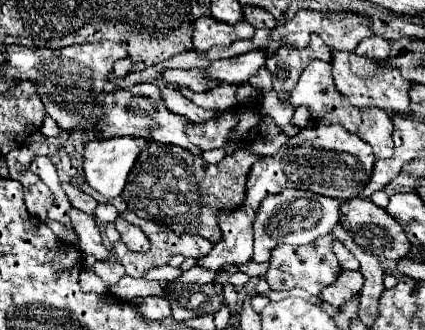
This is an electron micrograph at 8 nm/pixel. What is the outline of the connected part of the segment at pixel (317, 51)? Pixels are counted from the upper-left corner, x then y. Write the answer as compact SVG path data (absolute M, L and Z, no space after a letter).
M312 35L310 45L306 47L304 55L306 55L306 57L304 57L304 63L310 63L310 61L314 61L314 59L322 59L322 61L326 61L326 63L332 61L332 51L330 51L330 47L326 47L324 41L322 41L318 35Z

